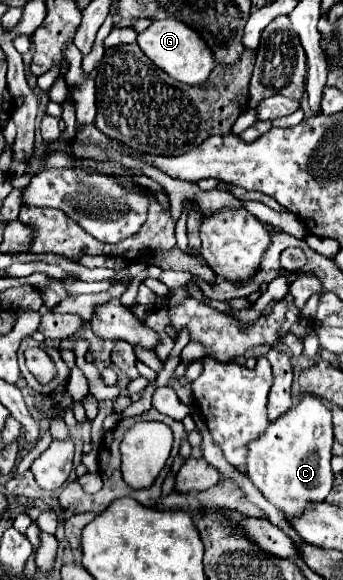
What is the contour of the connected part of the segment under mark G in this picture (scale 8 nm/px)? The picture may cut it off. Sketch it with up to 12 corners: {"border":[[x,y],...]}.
{"border":[[154,20],[136,44],[160,70],[202,84],[216,66],[190,26]]}

